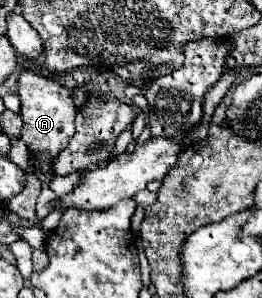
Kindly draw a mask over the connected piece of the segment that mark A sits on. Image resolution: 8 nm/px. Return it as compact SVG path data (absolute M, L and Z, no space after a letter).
M23 69L17 79L17 85L19 85L19 99L21 99L19 113L23 117L23 129L21 129L19 139L29 147L35 175L41 181L41 193L37 197L37 217L39 217L39 221L43 221L51 213L49 201L57 201L57 195L49 189L49 181L53 177L53 169L49 169L49 161L53 161L53 157L57 157L59 151L63 151L69 145L69 141L75 133L73 121L75 121L77 109L73 105L69 87L65 87L53 79L47 79L33 69Z

